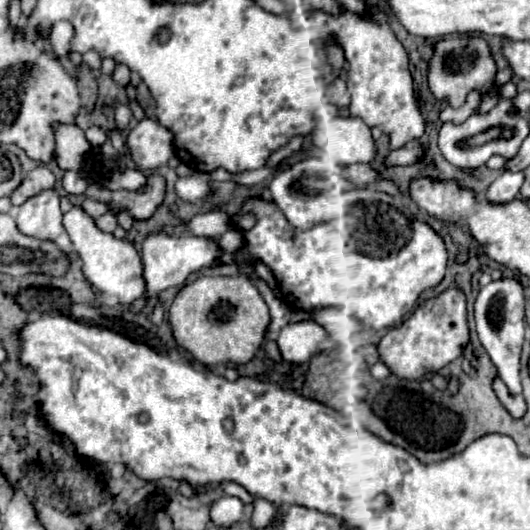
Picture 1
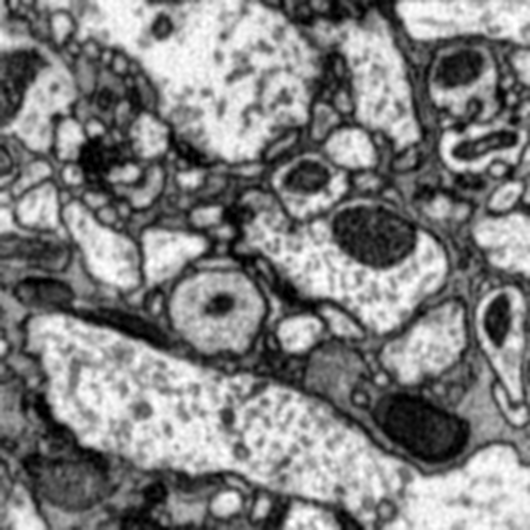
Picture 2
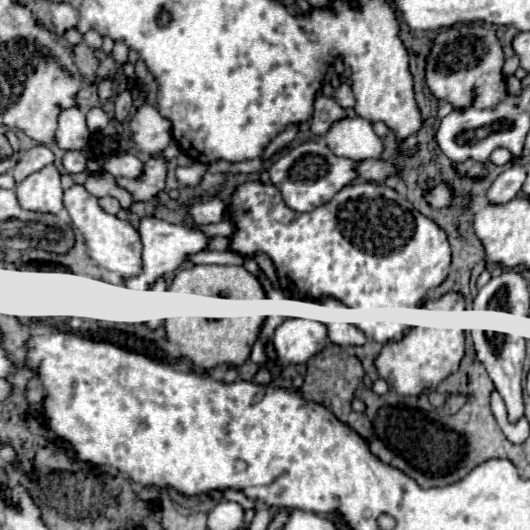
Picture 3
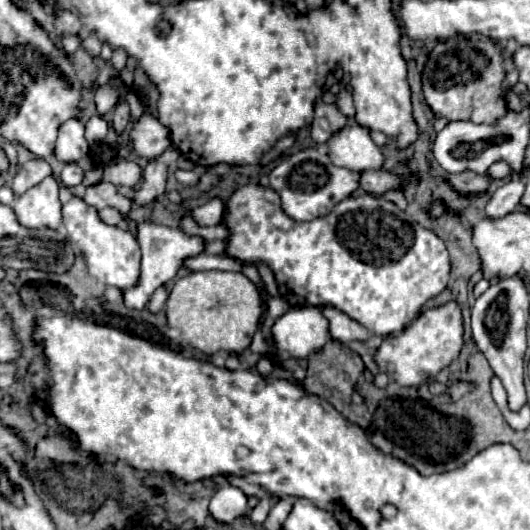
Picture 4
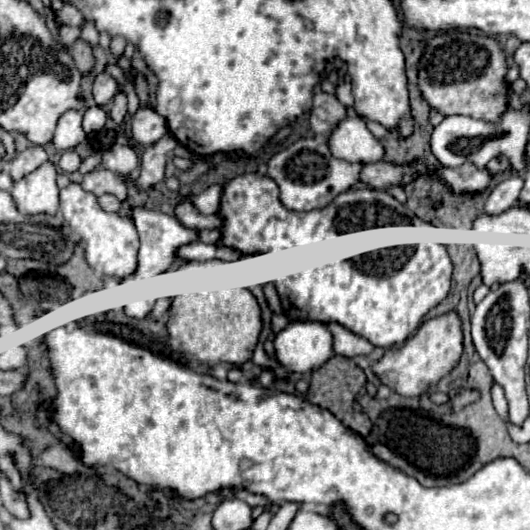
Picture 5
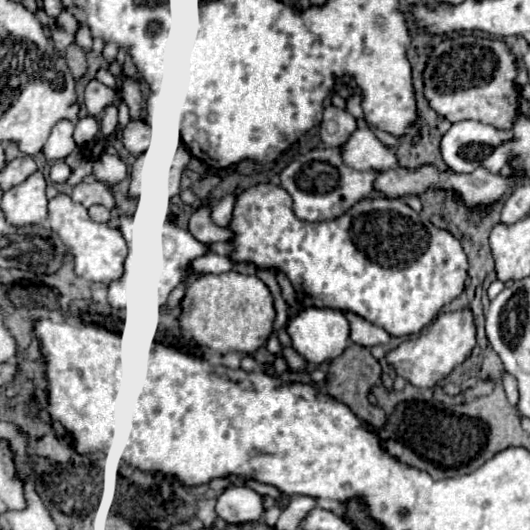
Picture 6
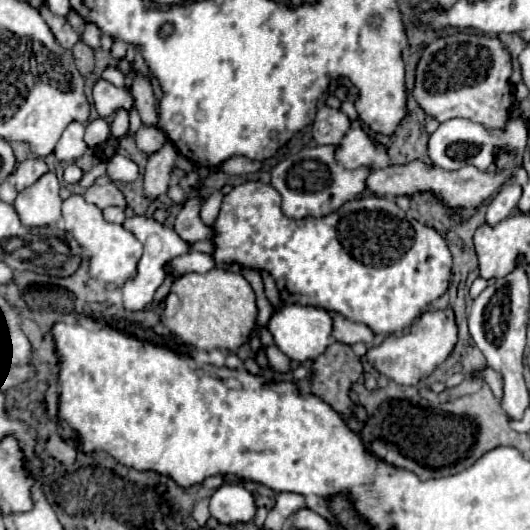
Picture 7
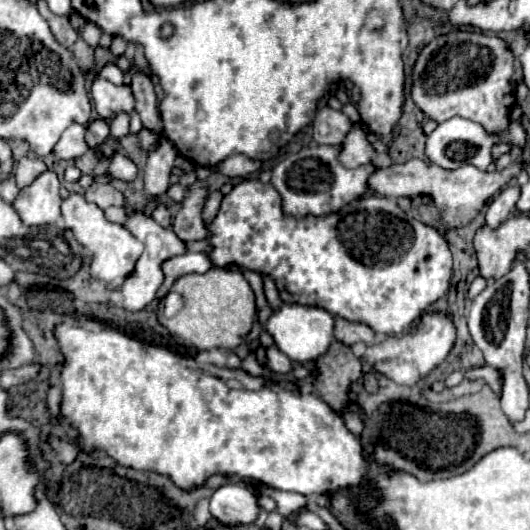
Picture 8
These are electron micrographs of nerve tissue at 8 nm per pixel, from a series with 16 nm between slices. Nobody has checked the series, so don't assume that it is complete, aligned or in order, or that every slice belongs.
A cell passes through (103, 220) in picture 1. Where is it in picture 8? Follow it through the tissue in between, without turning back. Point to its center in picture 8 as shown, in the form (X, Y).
(116, 215)

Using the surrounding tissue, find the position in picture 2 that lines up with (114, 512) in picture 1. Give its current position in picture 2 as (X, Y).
(113, 504)

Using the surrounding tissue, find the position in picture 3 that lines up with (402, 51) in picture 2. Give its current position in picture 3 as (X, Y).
(403, 42)

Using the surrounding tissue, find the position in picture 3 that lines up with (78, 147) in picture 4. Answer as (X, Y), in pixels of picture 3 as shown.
(79, 136)

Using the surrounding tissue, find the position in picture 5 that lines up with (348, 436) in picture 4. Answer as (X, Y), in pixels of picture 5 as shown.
(349, 443)

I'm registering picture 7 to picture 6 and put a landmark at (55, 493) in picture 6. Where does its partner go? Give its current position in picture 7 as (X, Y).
(59, 494)

